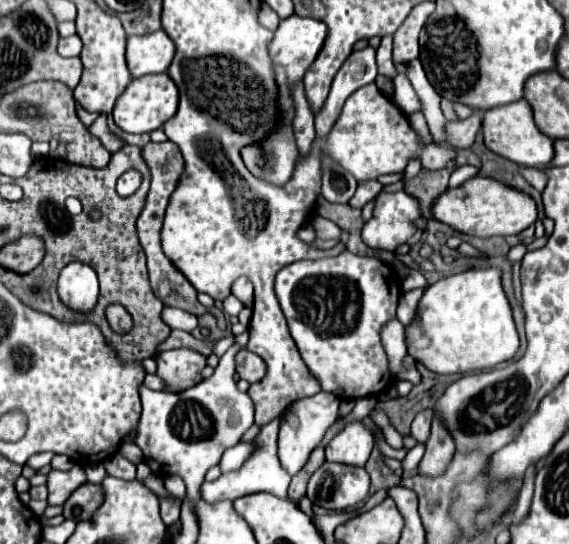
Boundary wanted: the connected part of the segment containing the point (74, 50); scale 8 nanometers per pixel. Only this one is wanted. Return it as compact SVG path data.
M78 35L60 39L60 43L58 43L58 53L62 57L76 57L76 55L80 55L80 51L82 51L82 41Z

